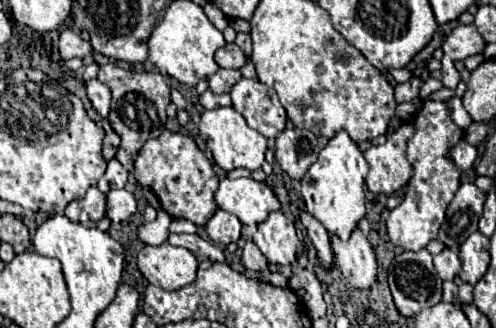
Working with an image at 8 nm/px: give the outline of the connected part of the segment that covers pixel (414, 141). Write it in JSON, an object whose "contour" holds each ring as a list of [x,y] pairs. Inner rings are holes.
{"contour":[[[425,101],[413,119],[413,127],[415,133],[407,141],[407,159],[413,165],[413,177],[405,187],[403,201],[387,217],[387,233],[391,243],[405,251],[419,251],[427,247],[431,239],[437,239],[439,227],[445,221],[445,209],[461,185],[461,169],[453,163],[451,149],[465,135],[465,131],[453,123],[445,101]]]}

